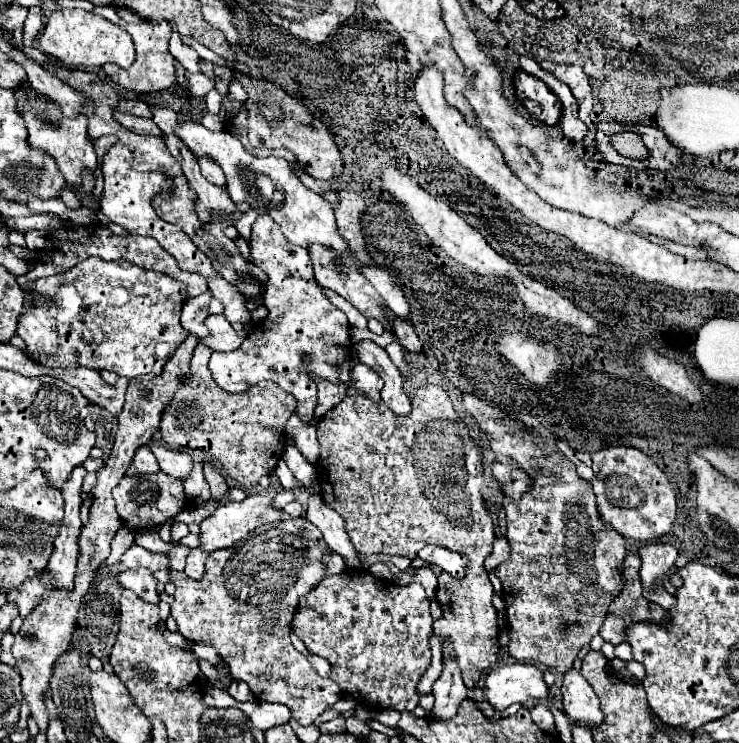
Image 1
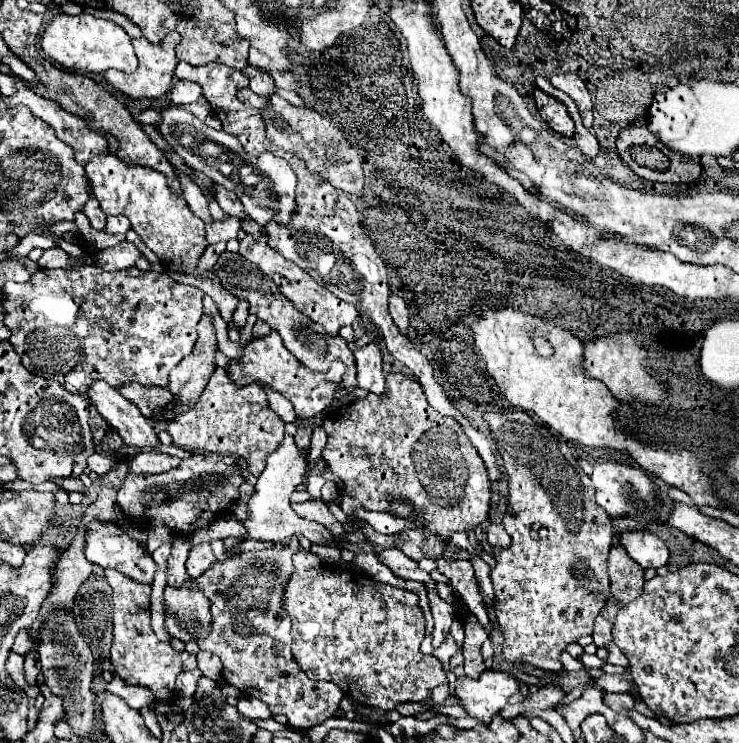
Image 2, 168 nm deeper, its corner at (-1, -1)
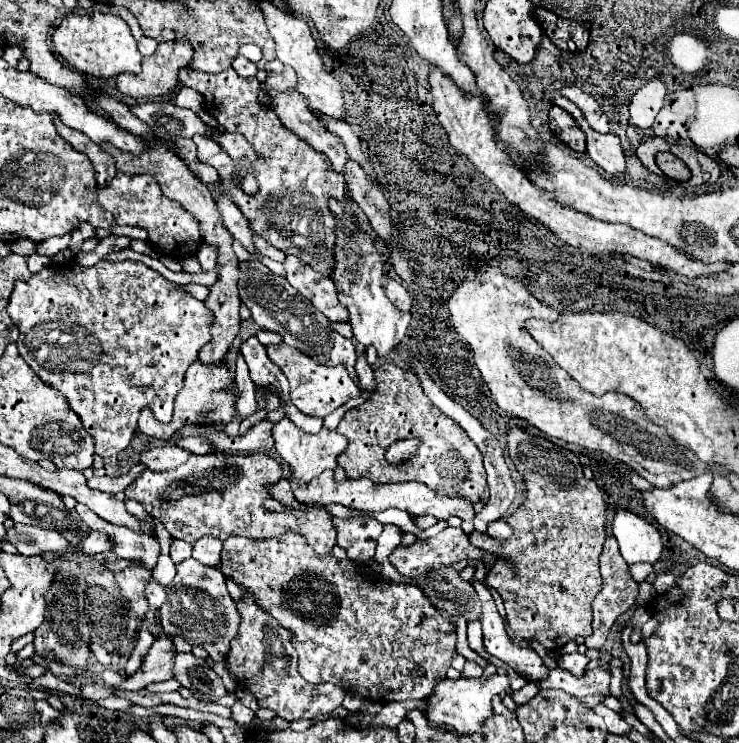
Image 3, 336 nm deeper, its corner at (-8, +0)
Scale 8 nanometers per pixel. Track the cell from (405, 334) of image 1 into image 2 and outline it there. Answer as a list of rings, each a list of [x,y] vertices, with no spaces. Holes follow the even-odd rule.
[[[395,293],[389,295],[389,313],[391,313],[395,325],[399,327],[399,331],[401,331],[401,333],[407,333],[407,327],[409,327],[407,305],[405,305],[405,301],[403,301],[399,295],[395,295]]]

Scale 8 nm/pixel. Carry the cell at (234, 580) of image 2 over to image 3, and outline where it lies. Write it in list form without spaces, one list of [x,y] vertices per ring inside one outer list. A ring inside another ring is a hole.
[[[242,588],[242,600],[238,604],[238,612],[240,612],[240,628],[238,628],[238,634],[236,638],[232,638],[230,642],[230,652],[226,656],[226,662],[228,662],[228,668],[230,672],[234,674],[234,678],[238,680],[238,684],[242,688],[248,688],[260,702],[260,706],[264,708],[270,708],[276,712],[276,716],[280,718],[286,718],[286,720],[314,720],[314,718],[320,718],[324,714],[330,714],[332,710],[340,708],[342,706],[342,700],[344,700],[344,688],[340,688],[338,684],[308,684],[300,674],[298,674],[298,654],[294,650],[294,644],[292,644],[292,632],[288,632],[286,628],[280,626],[280,622],[276,618],[272,618],[268,614],[268,610],[264,610],[258,602],[256,602],[256,596],[252,592],[248,592],[246,588]]]

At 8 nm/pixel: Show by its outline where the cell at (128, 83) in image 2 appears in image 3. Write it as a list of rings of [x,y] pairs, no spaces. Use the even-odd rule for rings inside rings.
[[[186,38],[160,42],[152,56],[142,58],[142,72],[136,76],[116,76],[120,92],[132,98],[156,98],[174,92],[178,86],[178,70],[192,58],[192,46]]]

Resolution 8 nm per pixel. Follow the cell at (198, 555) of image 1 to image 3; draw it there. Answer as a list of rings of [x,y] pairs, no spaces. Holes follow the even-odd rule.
[[[202,536],[192,550],[192,558],[198,560],[204,566],[214,566],[220,568],[220,558],[222,558],[222,540],[214,536]]]

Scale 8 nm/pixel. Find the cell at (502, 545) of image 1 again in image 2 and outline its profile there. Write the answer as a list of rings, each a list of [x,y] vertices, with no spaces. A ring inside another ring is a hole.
[[[491,524],[486,528],[486,531],[487,541],[494,550],[501,550],[510,545],[511,537],[502,525]]]

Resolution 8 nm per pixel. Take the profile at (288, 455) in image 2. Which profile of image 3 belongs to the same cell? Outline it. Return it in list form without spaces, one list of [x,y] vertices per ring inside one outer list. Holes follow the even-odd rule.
[[[282,418],[278,424],[274,424],[274,428],[272,428],[272,434],[274,434],[274,440],[276,440],[276,452],[278,452],[278,456],[288,464],[288,468],[290,468],[290,478],[288,478],[288,482],[290,482],[290,486],[292,486],[292,492],[296,490],[296,488],[300,488],[302,484],[306,484],[308,480],[312,480],[312,478],[316,478],[318,474],[322,474],[324,470],[334,470],[338,464],[336,464],[336,456],[340,454],[340,452],[344,452],[344,448],[346,448],[346,444],[348,444],[348,440],[342,436],[342,434],[338,434],[338,432],[334,432],[334,430],[326,430],[326,428],[322,428],[318,434],[306,434],[306,432],[300,432],[294,424],[292,424],[292,420],[288,420],[288,418]]]

